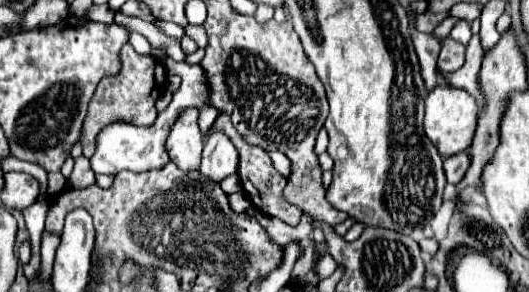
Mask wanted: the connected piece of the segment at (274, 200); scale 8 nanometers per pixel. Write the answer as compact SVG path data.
M219 115L219 117L215 119L215 123L213 123L213 127L205 133L205 137L213 135L213 131L225 133L225 135L235 143L235 147L237 147L237 151L239 151L239 161L241 161L241 163L239 163L241 185L243 185L245 193L249 195L251 203L253 203L261 213L265 213L265 215L269 213L269 215L273 215L273 217L279 217L279 219L285 221L287 225L297 225L299 219L301 219L301 215L303 215L303 211L299 211L299 207L295 207L295 205L291 205L291 203L287 203L287 201L283 199L283 187L285 187L287 179L285 179L281 173L275 171L275 167L273 167L267 151L263 151L263 149L257 147L257 145L247 143L247 141L235 131L229 115Z

